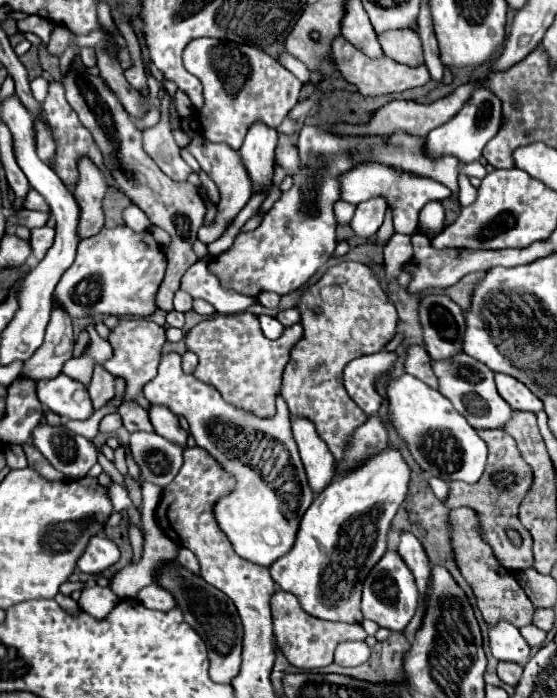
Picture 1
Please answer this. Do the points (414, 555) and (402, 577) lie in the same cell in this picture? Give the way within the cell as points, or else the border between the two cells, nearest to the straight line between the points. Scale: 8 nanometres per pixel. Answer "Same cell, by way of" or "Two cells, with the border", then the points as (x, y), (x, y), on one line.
Two cells, with the border (398, 551), (398, 554), (403, 556), (412, 574), (414, 574), (418, 590), (423, 597)

